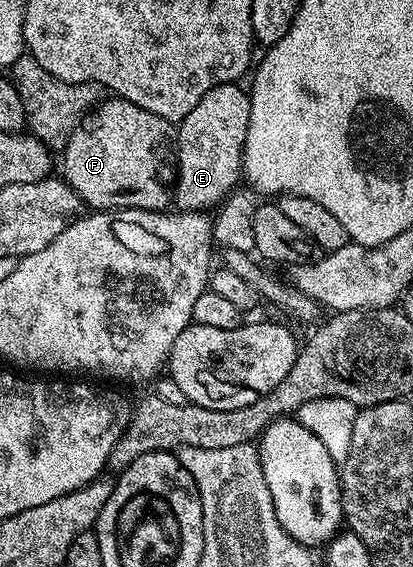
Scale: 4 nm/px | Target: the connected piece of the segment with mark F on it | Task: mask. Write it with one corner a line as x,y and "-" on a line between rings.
105,98
80,121
80,125
70,134
68,145
62,149
63,179
67,180
81,201
92,210
145,208
158,212
167,209
170,196
169,193
168,196
164,193
164,184
160,181
160,152
167,150
171,140
173,143
173,121
158,114
150,114
150,110
142,110
142,106
134,106
134,102
129,100

